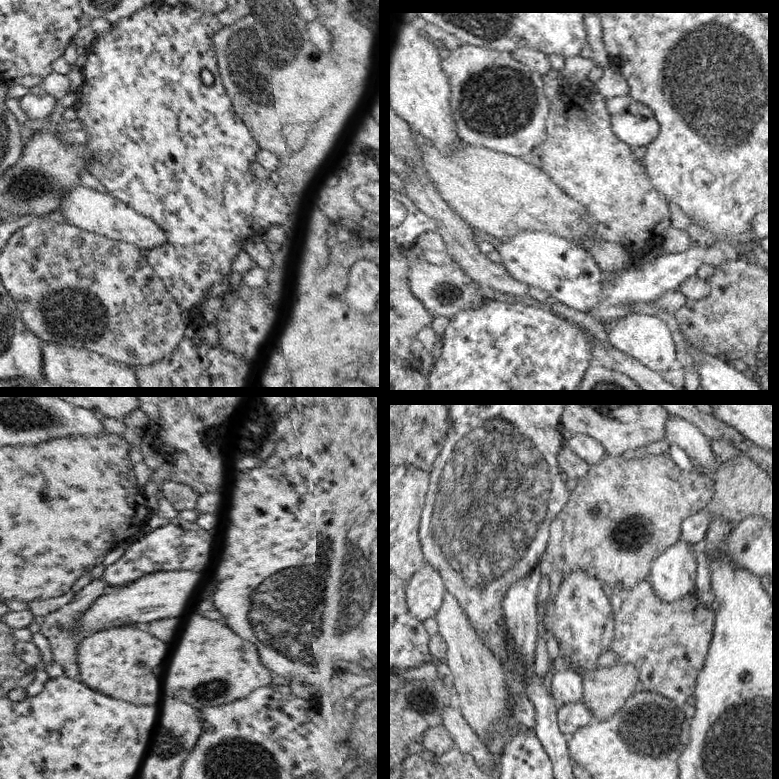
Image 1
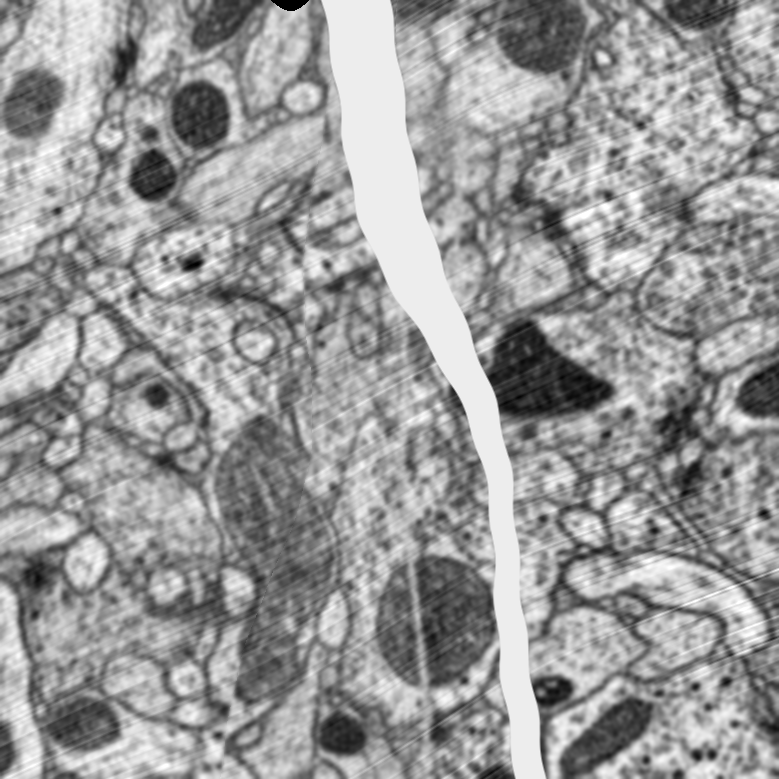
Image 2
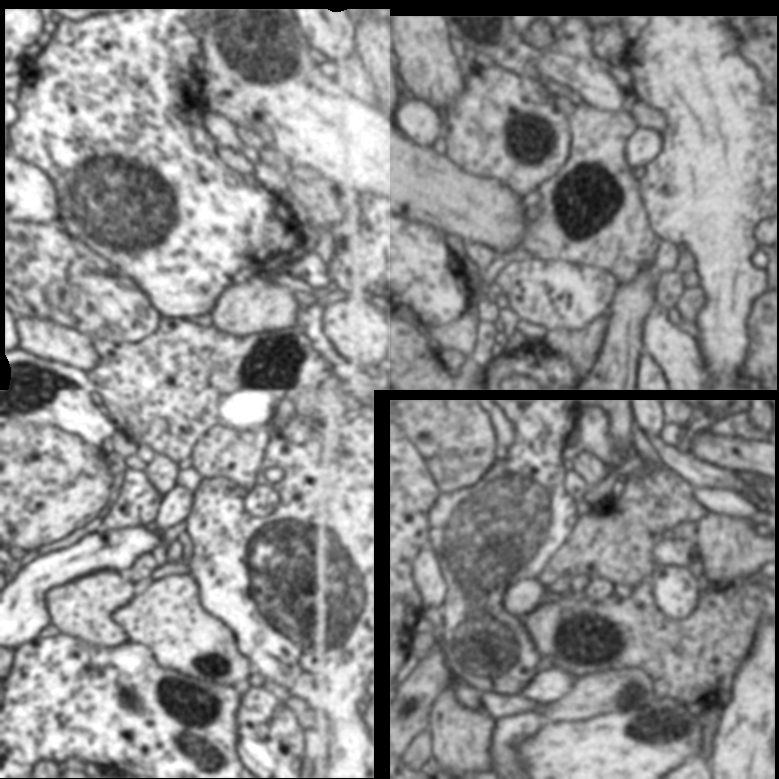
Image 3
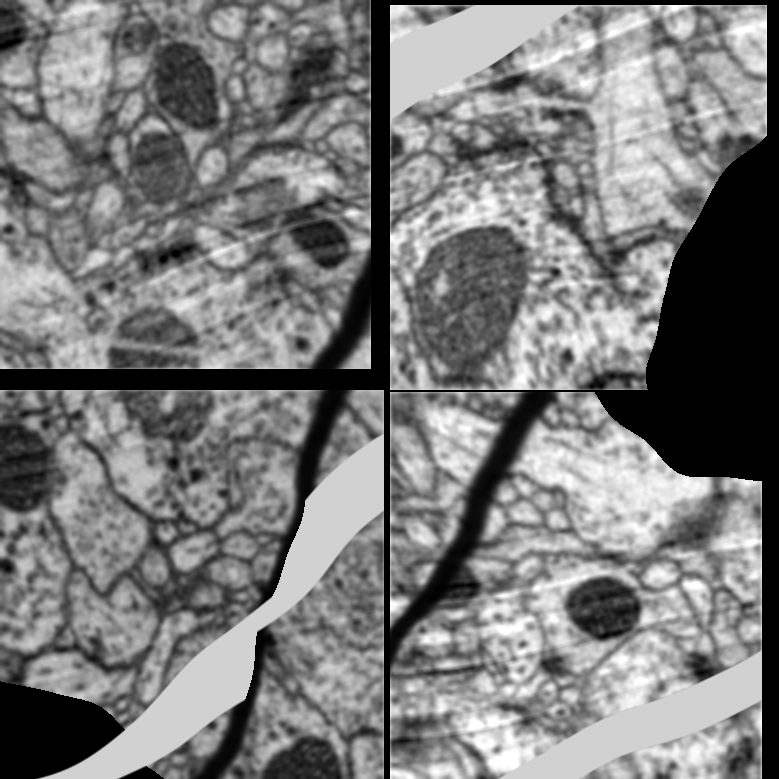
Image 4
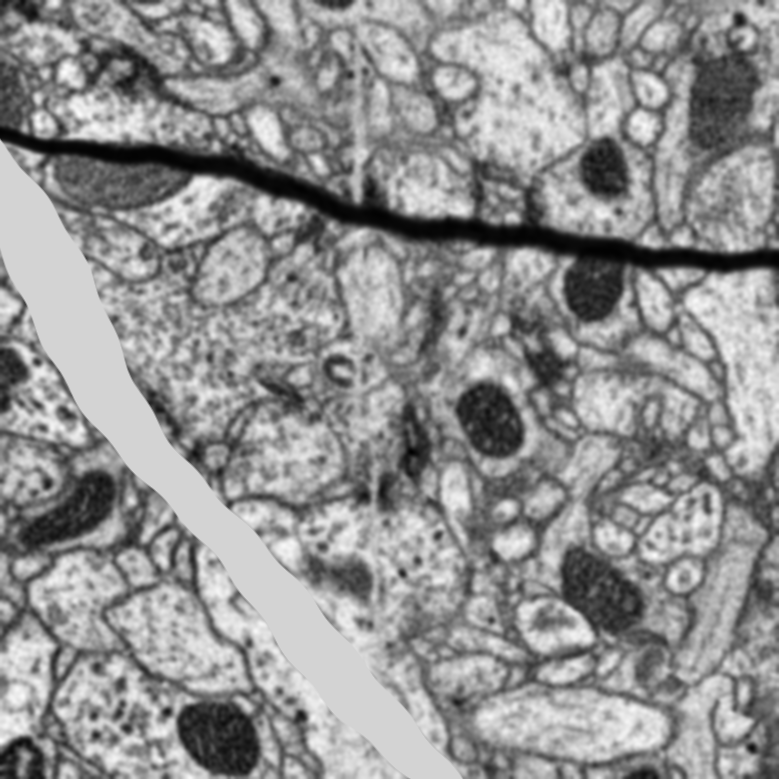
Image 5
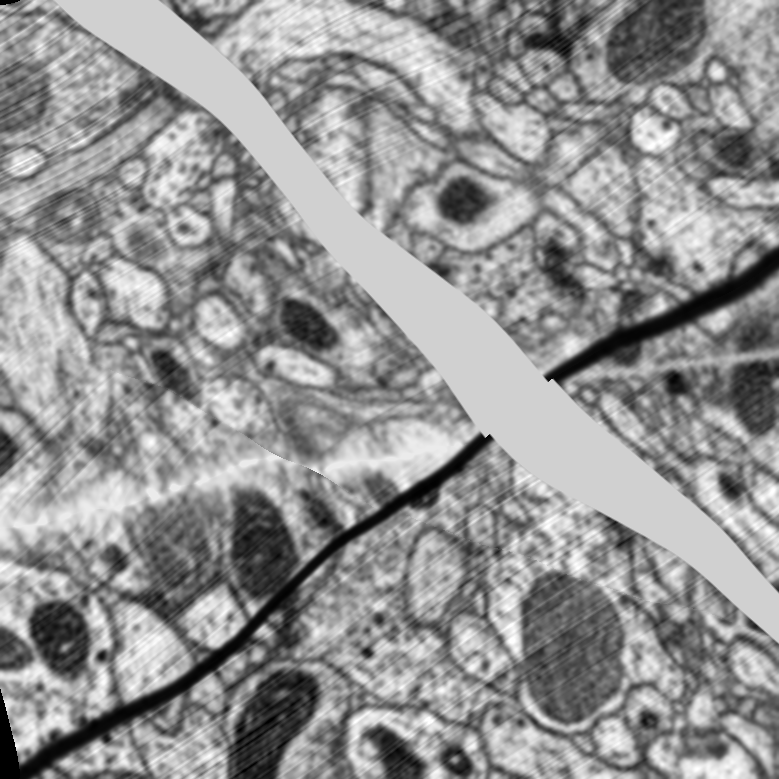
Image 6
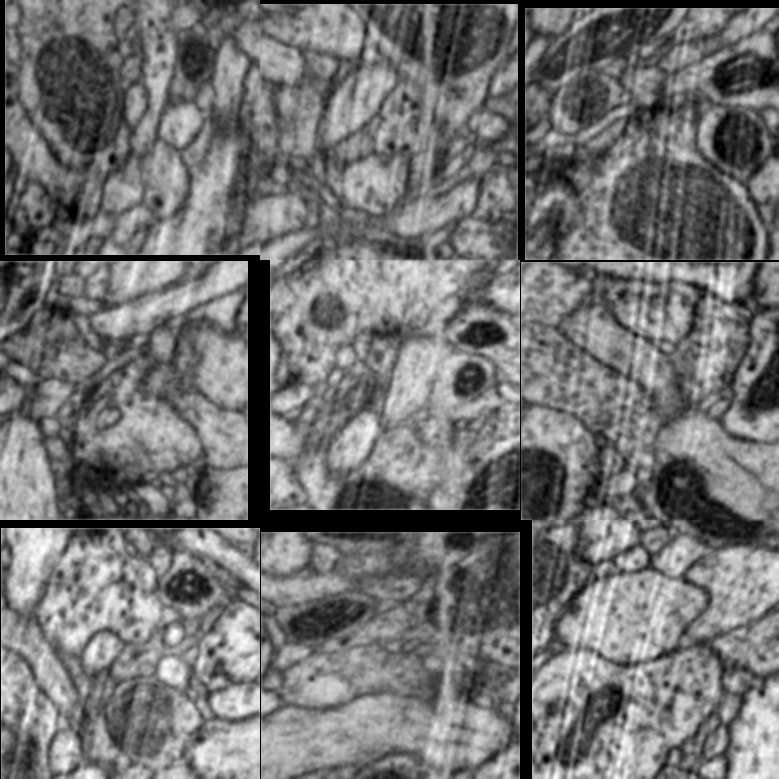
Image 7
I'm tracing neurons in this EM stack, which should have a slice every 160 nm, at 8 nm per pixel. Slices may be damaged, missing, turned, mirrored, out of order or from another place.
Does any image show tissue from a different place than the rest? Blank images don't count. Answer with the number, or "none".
none

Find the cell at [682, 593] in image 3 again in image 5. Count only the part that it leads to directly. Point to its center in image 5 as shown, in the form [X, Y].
[683, 577]

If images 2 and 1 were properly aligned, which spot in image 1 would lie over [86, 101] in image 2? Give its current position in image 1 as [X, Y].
[662, 81]

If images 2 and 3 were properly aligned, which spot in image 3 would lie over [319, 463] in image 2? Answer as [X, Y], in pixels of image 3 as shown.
[453, 458]

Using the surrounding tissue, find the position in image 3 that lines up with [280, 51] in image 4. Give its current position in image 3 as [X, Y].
[654, 542]

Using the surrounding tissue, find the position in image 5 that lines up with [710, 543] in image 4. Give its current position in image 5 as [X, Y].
[696, 88]

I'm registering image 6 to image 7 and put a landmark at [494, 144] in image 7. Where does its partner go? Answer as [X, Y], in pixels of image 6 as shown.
[659, 444]

